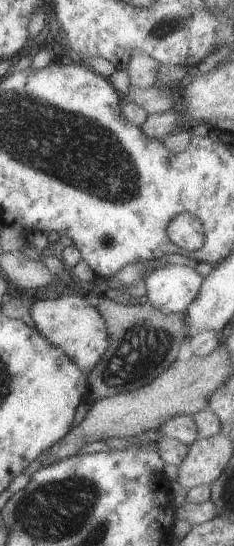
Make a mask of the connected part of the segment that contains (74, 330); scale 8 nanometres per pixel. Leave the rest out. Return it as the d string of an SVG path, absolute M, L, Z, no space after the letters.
M62 295L56 299L34 301L29 314L35 330L55 348L63 350L65 356L79 368L79 372L88 375L107 348L107 329L101 314L79 295Z

